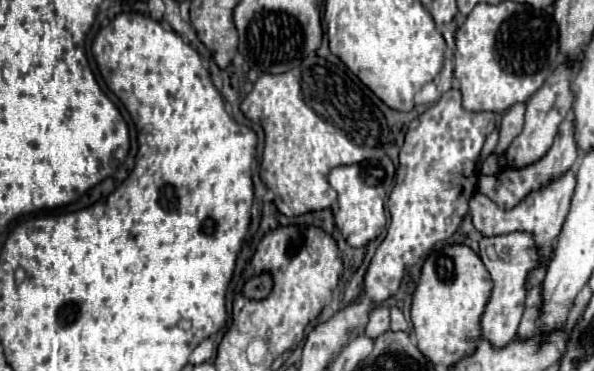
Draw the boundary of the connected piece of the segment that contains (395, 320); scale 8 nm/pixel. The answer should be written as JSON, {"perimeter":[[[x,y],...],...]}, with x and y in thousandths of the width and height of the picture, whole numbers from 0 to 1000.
{"perimeter":[[[668,825],[658,830],[658,889],[662,889],[662,895],[685,895],[685,889],[689,889],[685,863],[682,863],[678,841],[675,841]]]}

